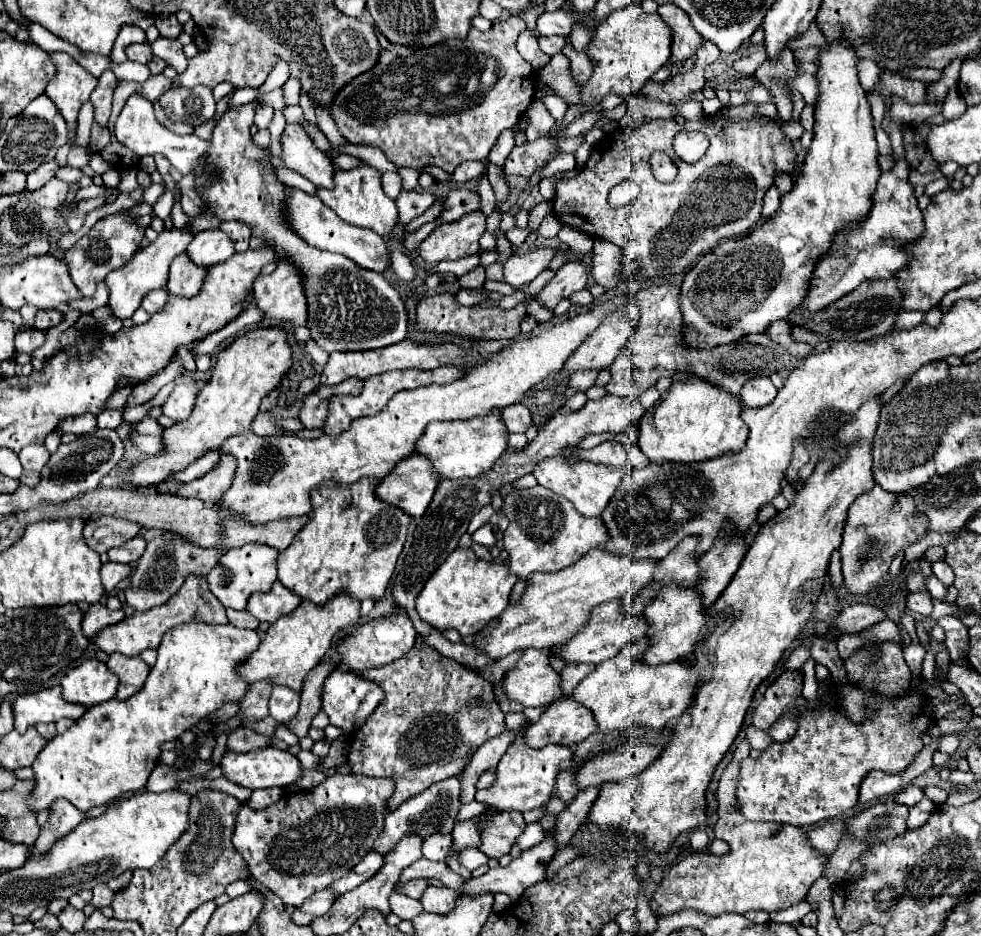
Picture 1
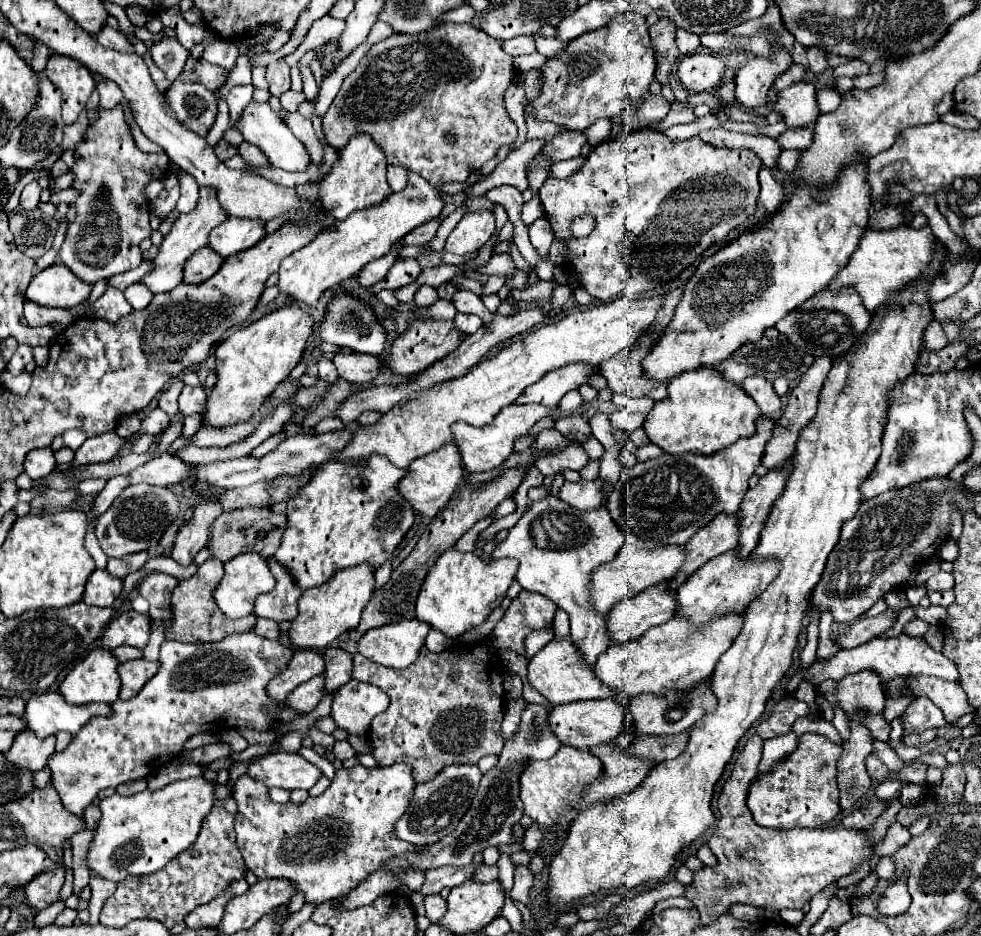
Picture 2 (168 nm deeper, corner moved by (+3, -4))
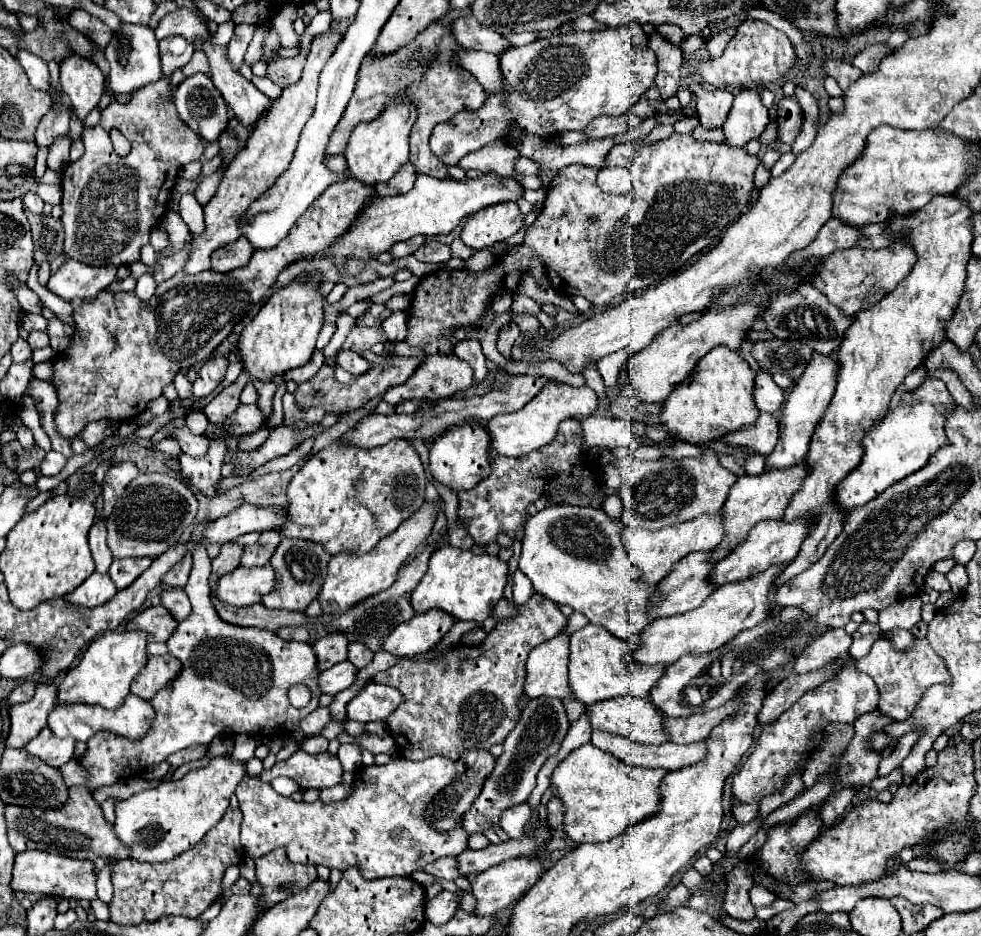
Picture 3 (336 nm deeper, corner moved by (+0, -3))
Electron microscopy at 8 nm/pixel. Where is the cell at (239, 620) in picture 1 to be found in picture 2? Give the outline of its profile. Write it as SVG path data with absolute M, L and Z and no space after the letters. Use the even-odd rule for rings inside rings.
M258 619L256 627L252 629L254 633L268 637L268 639L278 639L278 623L276 621L268 621L268 619Z

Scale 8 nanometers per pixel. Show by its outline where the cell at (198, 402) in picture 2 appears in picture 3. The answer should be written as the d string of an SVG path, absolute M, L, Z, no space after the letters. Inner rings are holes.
M211 356L209 360L205 360L197 372L197 380L193 382L193 394L199 398L209 396L223 382L227 366L229 360L223 356Z

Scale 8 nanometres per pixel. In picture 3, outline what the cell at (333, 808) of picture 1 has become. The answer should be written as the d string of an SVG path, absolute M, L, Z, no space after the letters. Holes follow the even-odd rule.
M441 756L419 762L391 760L385 766L363 768L355 778L351 796L335 804L323 804L319 800L313 804L295 802L277 794L271 784L255 776L245 776L235 792L243 812L243 850L249 858L261 858L275 848L285 848L291 862L325 864L339 870L357 866L363 878L369 880L411 876L415 870L423 870L443 856L457 856L467 848L469 836L461 830L461 822L449 832L433 830L433 826L425 822L429 802L465 772L465 762Z

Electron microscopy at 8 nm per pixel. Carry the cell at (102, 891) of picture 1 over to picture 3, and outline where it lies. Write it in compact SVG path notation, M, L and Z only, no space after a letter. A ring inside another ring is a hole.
M27 850L19 852L15 856L15 868L13 868L13 880L11 888L15 892L39 892L59 898L75 898L75 900L95 900L95 866L89 860L75 860L67 856L47 854L39 850Z

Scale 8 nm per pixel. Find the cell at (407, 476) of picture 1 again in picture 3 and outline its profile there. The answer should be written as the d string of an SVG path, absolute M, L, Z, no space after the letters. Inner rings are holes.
M469 422L469 426L453 426L449 434L441 434L431 446L429 470L433 478L451 490L471 490L481 478L491 472L489 432L481 422Z

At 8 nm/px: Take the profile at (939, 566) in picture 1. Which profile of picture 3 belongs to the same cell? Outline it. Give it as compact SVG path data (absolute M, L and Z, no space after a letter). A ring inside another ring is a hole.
M931 572L927 578L925 578L925 586L937 590L937 592L947 592L949 590L949 582L945 578L945 574L939 574L939 572Z

